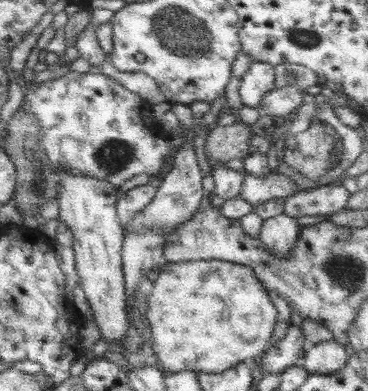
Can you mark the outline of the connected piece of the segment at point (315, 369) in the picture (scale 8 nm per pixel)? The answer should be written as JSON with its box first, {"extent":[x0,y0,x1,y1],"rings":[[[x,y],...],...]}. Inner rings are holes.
{"extent":[303,340,349,375],"rings":[[[338,340],[322,341],[308,346],[303,365],[311,374],[329,375],[345,368],[349,357],[345,345]]]}

